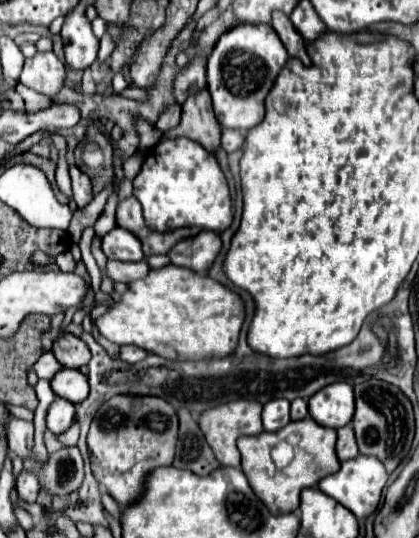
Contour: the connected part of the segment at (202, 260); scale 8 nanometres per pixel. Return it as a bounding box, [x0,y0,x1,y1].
[166,230,222,272]

